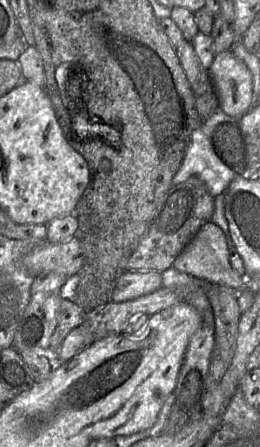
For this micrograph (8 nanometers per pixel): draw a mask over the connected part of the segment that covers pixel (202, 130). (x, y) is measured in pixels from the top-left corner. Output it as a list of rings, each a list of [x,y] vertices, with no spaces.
[[[220,108],[203,125],[193,133],[191,142],[185,152],[182,164],[172,179],[177,185],[189,178],[200,179],[210,194],[215,196],[224,193],[232,180],[238,176],[215,153],[211,135],[216,126],[224,122],[238,122],[240,118],[233,118],[225,114]]]

